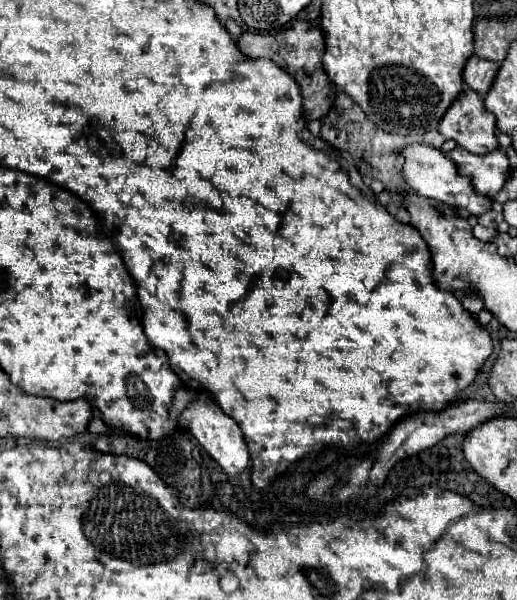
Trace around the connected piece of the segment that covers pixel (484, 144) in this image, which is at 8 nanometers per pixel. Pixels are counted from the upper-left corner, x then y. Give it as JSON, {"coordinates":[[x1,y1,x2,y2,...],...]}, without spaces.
{"coordinates":[[464,89,440,119,438,133,454,139,470,153,488,153,498,145,496,121,476,91]]}

